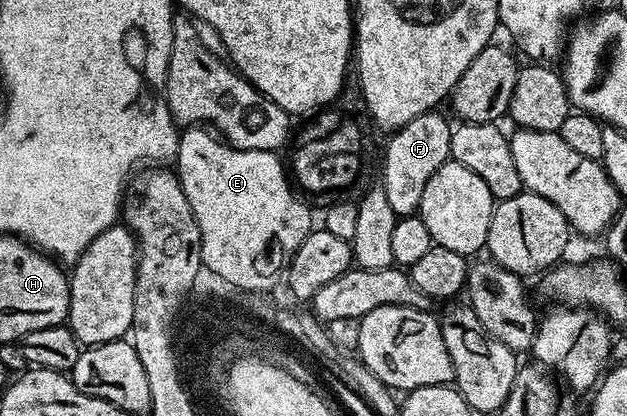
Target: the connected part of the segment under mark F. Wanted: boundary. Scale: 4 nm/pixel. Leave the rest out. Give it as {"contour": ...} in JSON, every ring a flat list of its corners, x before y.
{"contour":[[429,112,418,116,414,120,401,127,400,130,391,131,388,147,384,150,384,179,382,185,386,192,386,200,390,200,390,208,398,216,412,216,420,209,422,192,426,189,426,180,442,168,442,164,450,158,450,136,452,135,453,123,447,122,439,112]]}

